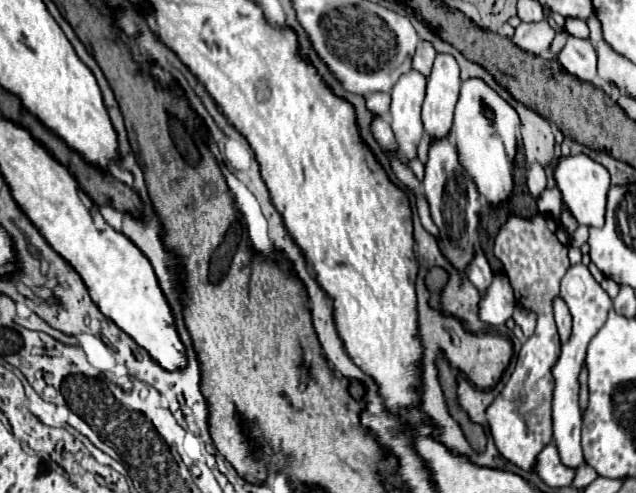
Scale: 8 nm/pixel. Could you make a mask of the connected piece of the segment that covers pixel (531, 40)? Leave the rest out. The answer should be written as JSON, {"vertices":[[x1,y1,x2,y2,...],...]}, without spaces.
{"vertices":[[543,18,541,22,521,22,515,28,513,42,525,52,537,54,545,60,553,60,551,54,553,38,555,38,555,30,549,26,547,18]]}

